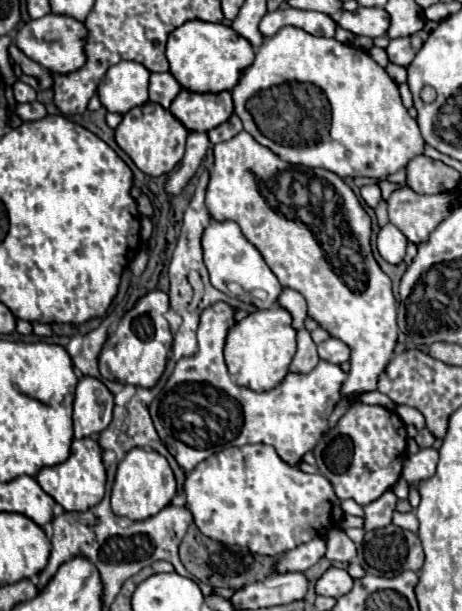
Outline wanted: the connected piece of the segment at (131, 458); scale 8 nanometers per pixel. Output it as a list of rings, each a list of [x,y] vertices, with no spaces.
[[[134,448],[118,464],[116,482],[112,486],[112,510],[116,516],[126,516],[130,520],[146,520],[150,516],[156,516],[162,508],[166,508],[174,494],[176,480],[168,460],[154,450]]]

